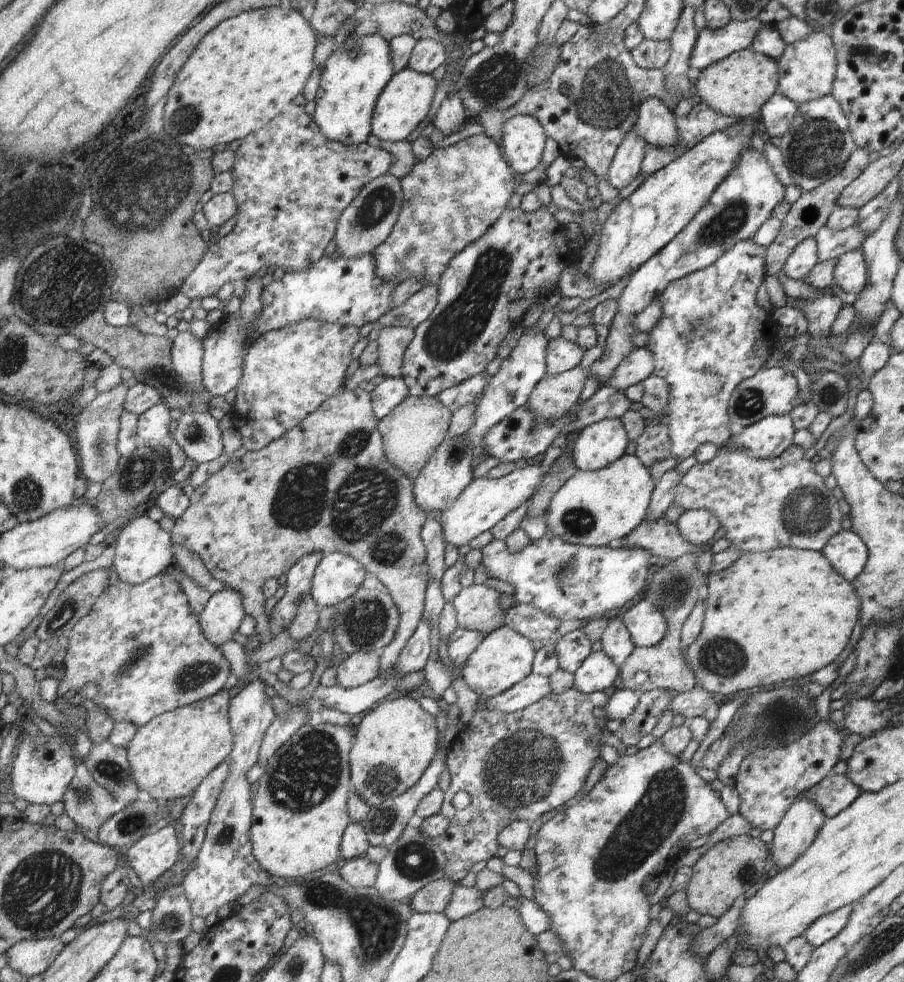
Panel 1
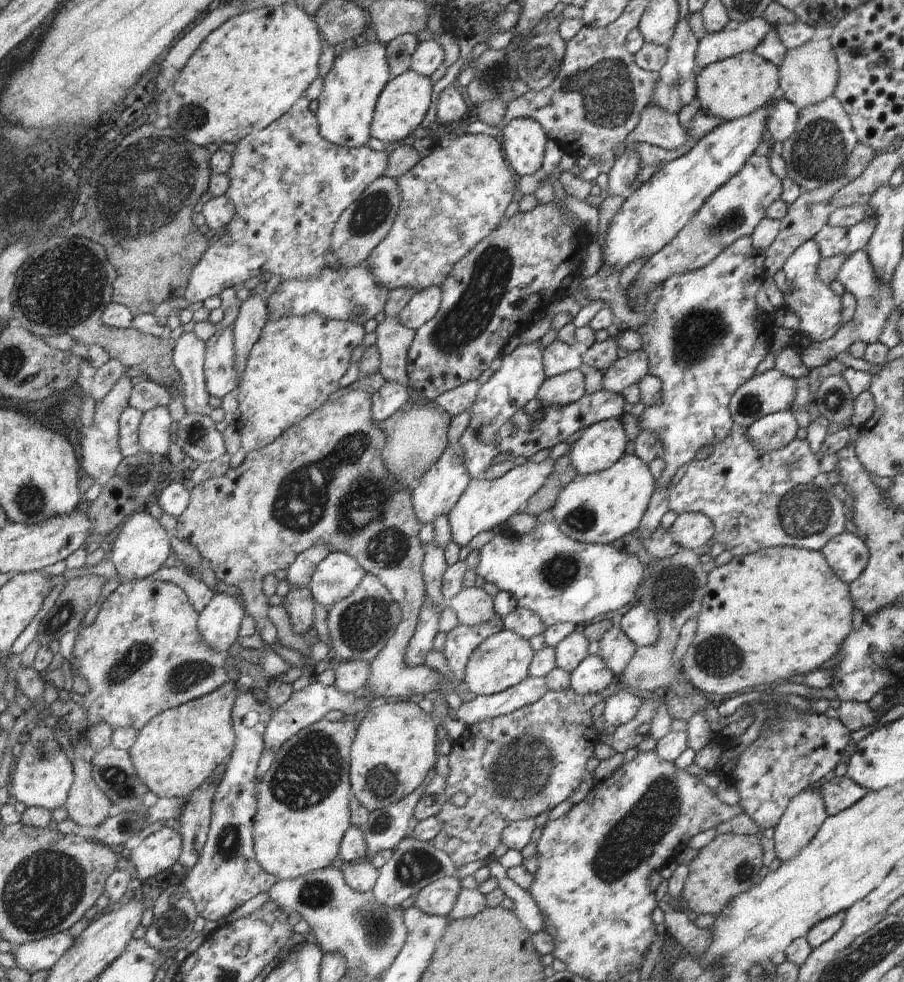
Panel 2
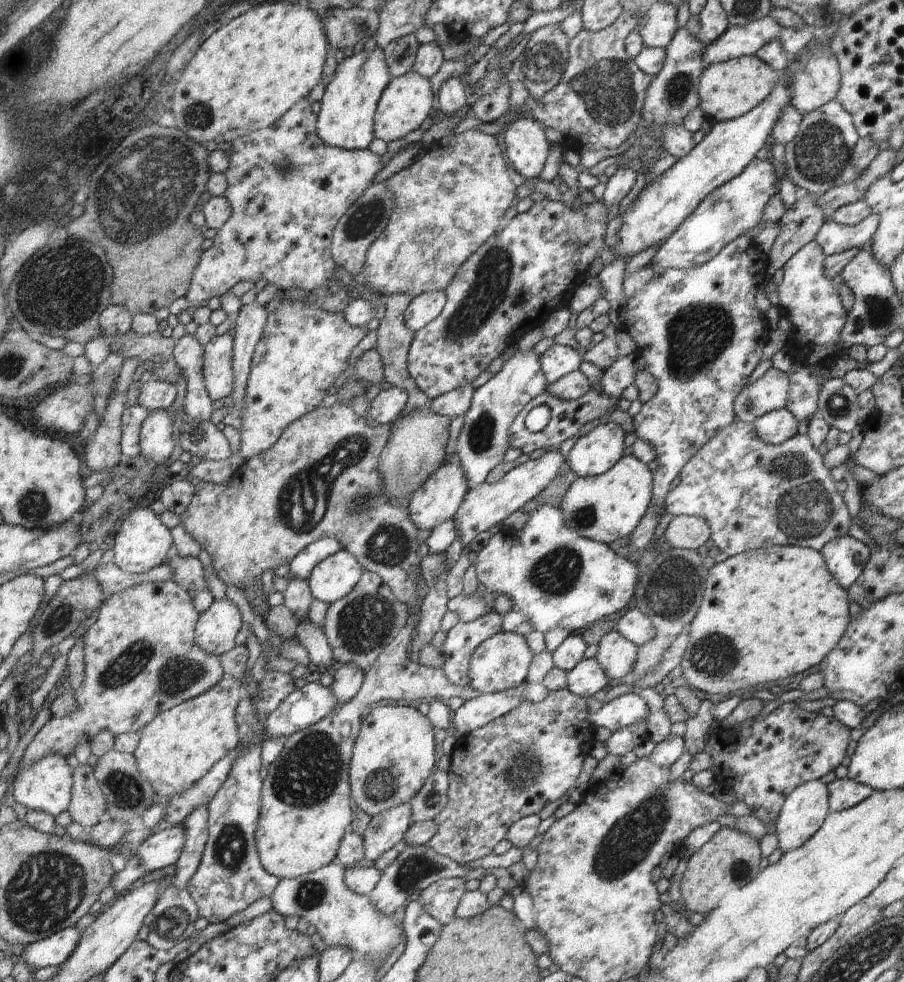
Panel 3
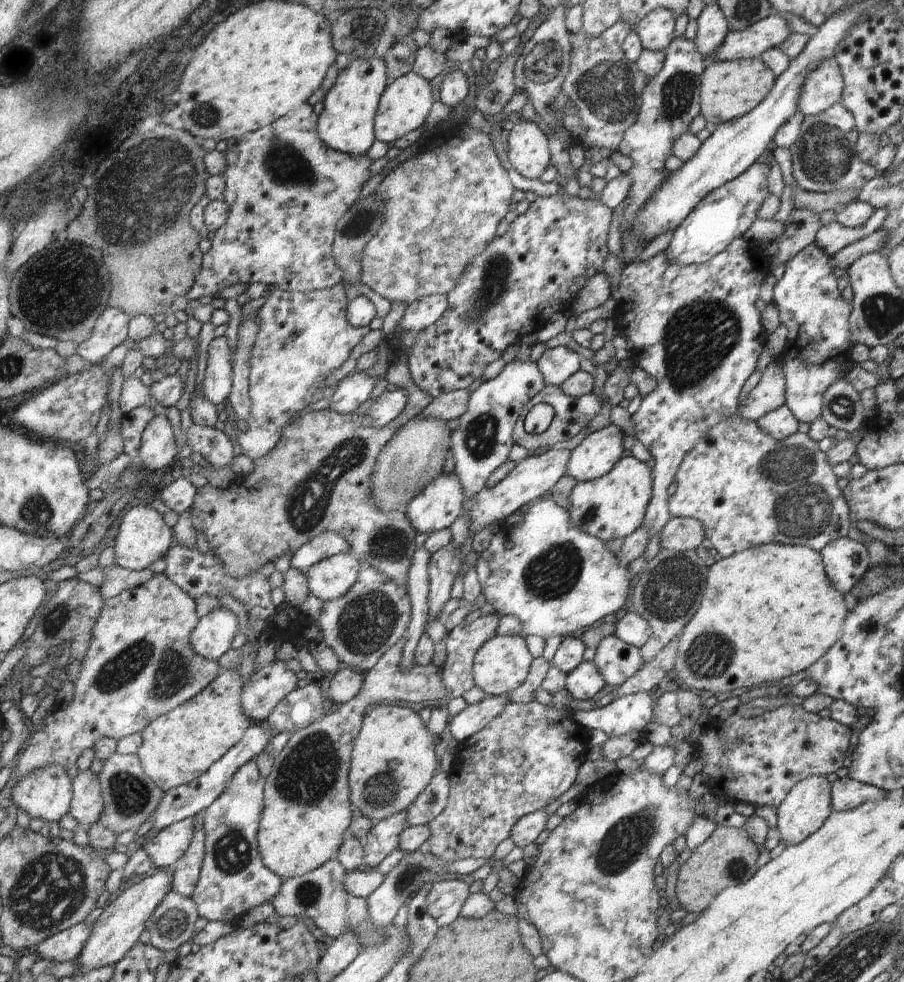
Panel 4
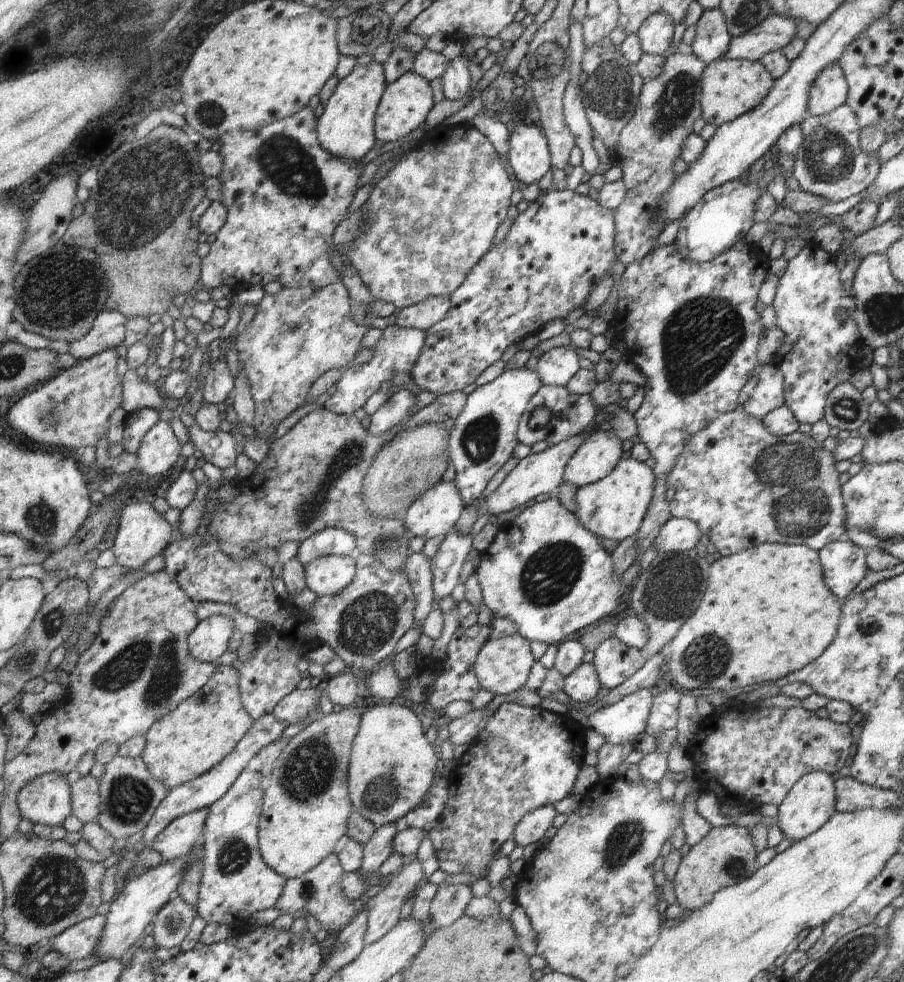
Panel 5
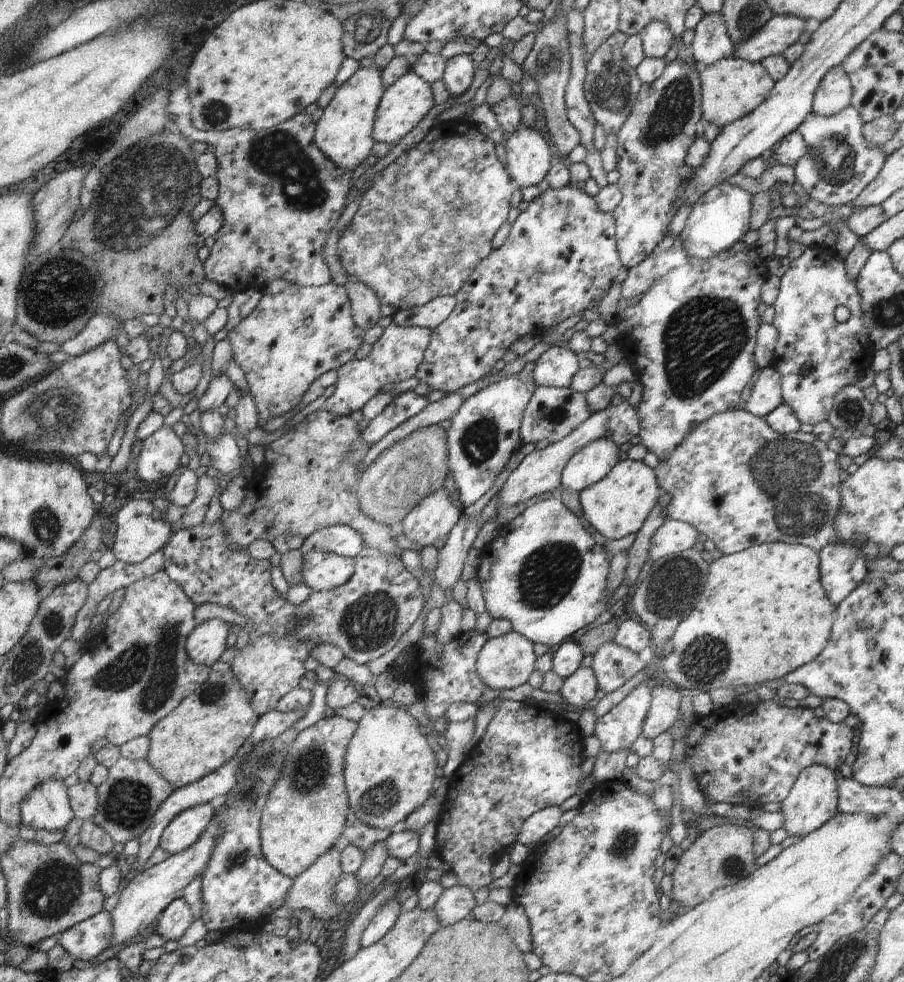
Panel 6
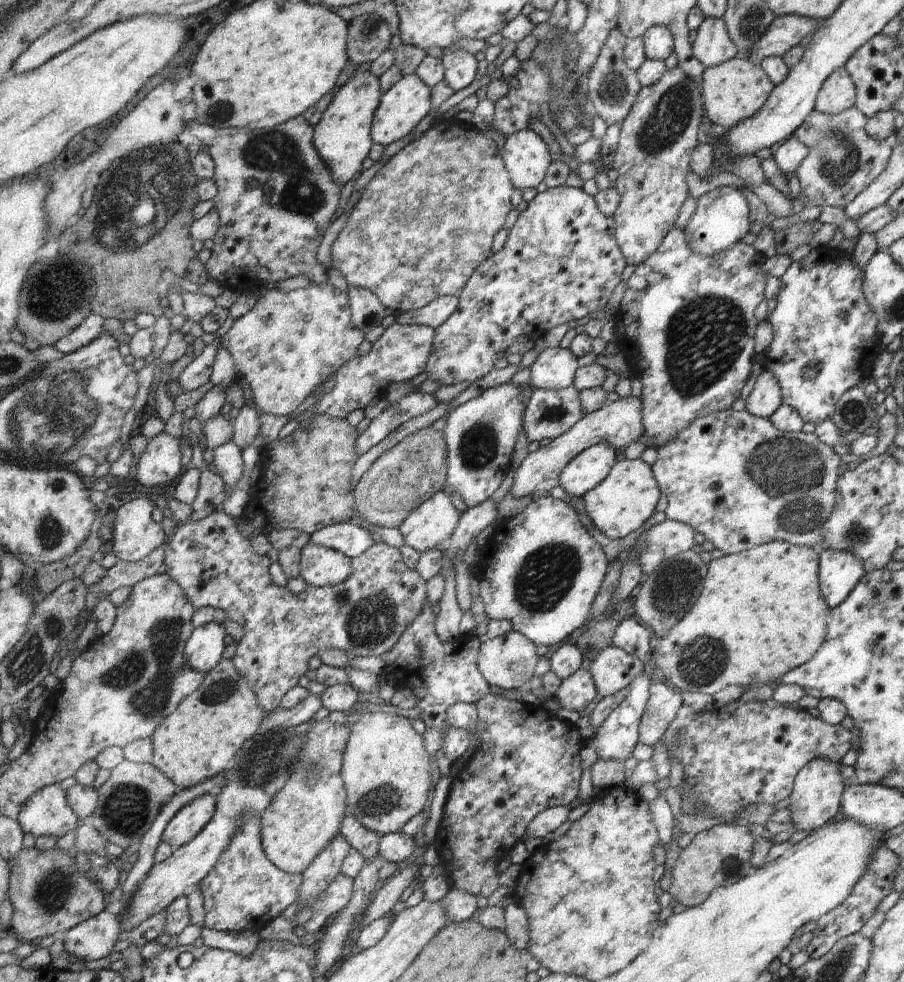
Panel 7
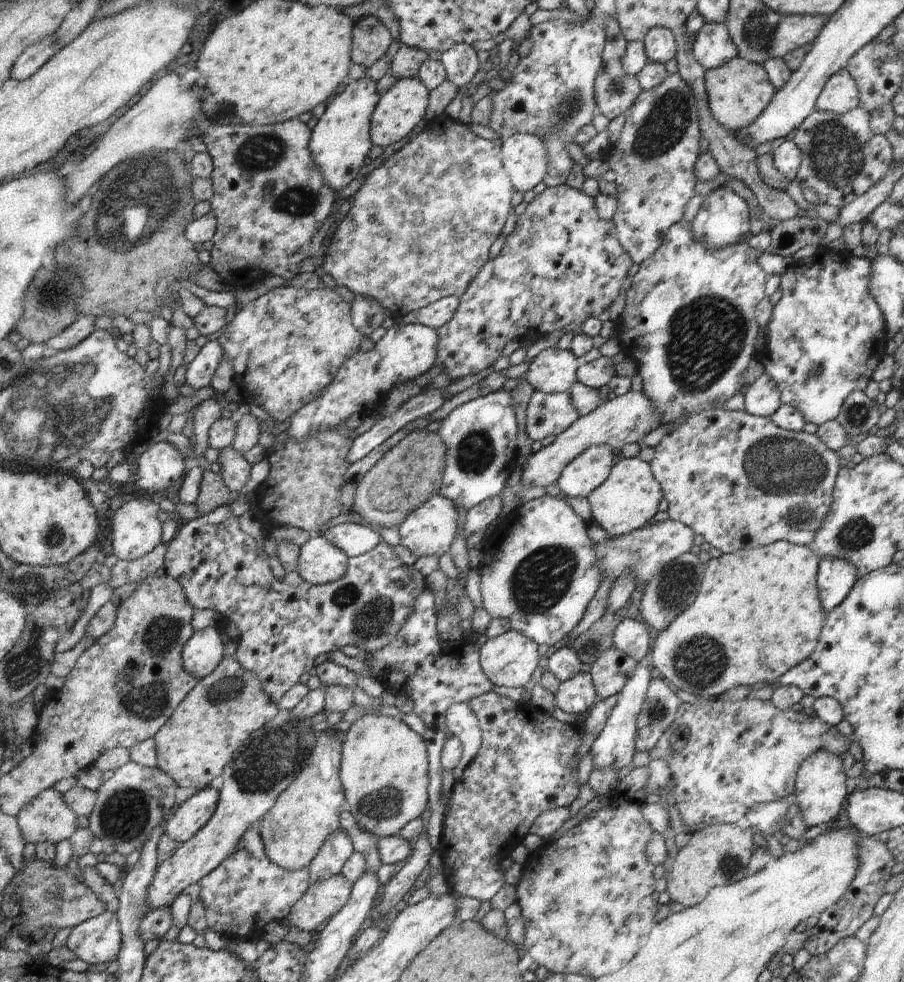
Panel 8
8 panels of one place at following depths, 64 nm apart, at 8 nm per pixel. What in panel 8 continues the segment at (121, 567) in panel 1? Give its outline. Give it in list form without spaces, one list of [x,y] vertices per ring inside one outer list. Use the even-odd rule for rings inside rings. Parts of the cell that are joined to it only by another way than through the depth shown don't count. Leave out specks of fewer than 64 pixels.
[[[137,498],[122,505],[112,518],[111,551],[120,559],[128,561],[137,560],[153,552],[163,543],[163,538],[161,538],[163,524],[157,518],[159,510],[161,506],[151,498]]]

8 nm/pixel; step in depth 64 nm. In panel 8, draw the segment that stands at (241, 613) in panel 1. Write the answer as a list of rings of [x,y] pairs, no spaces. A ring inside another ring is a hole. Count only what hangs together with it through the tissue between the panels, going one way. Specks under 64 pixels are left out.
[[[220,626],[196,630],[182,652],[185,668],[200,680],[209,676],[225,658]]]

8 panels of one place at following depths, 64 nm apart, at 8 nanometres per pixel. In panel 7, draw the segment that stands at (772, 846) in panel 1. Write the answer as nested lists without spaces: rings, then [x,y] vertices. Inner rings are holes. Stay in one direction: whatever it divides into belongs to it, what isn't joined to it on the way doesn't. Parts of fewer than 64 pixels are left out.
[[[811,758],[797,772],[786,807],[789,808],[789,814],[791,814],[791,824],[793,828],[797,828],[797,831],[818,830],[837,814],[844,788],[844,779],[839,772],[839,766],[837,762],[829,762],[825,758]]]

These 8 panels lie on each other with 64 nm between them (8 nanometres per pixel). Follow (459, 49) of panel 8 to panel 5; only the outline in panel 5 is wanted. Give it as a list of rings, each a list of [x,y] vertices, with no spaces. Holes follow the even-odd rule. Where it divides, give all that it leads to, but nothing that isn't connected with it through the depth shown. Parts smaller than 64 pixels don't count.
[[[463,56],[451,60],[447,72],[442,77],[446,100],[461,100],[461,98],[465,98],[469,94],[474,80],[471,73],[473,67],[472,62],[469,59],[466,60]]]

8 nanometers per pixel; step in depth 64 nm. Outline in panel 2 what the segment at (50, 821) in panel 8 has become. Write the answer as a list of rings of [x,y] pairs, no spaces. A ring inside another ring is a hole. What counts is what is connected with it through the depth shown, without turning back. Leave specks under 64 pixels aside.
[[[31,741],[19,747],[16,754],[17,764],[11,774],[12,794],[16,800],[23,803],[26,807],[47,808],[49,812],[55,808],[66,807],[71,788],[75,782],[75,772],[71,760],[65,756],[65,752],[59,752],[57,762],[53,764],[43,764],[39,760],[37,748],[31,744]]]

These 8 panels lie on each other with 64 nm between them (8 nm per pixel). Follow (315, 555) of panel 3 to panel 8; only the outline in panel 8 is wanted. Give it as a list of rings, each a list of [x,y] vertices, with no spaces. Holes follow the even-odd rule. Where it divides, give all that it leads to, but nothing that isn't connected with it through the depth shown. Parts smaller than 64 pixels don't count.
[[[341,523],[321,535],[348,557],[358,557],[383,543],[383,538],[373,528],[359,523]]]

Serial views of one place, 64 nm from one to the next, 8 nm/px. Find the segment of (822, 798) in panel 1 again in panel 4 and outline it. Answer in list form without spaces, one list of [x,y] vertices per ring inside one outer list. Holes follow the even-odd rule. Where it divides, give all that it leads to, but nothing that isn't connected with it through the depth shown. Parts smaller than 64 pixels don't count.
[[[844,777],[842,779],[831,778],[831,811],[847,811],[863,802],[875,802],[887,796],[885,790],[863,784],[861,782]]]

